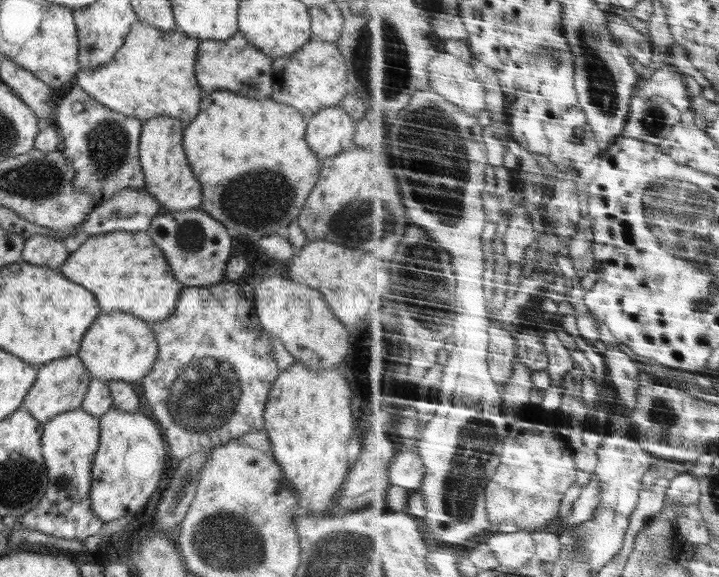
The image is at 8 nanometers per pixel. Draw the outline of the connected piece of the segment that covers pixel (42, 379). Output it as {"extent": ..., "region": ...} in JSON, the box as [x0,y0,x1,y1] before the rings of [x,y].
{"extent":[20,356,92,425],"region":[[[79,356],[63,357],[39,366],[36,380],[26,393],[20,408],[27,410],[38,422],[45,425],[54,416],[81,406],[92,376]]]}

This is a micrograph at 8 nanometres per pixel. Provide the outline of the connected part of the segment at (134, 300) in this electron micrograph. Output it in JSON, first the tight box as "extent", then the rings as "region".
{"extent":[58,231,183,323],"region":[[[146,231],[114,233],[96,235],[88,238],[76,251],[69,253],[66,260],[58,267],[59,271],[72,282],[89,290],[96,299],[101,313],[120,311],[133,314],[140,320],[149,323],[164,320],[174,312],[179,292],[183,284],[177,282],[171,274],[171,268],[162,254],[159,246],[146,234]]]}

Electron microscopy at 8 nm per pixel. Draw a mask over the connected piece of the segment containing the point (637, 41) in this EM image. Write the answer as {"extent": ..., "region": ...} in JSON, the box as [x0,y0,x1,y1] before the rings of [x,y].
{"extent":[607,9,654,66],"region":[[[613,9],[607,11],[607,19],[617,45],[624,49],[633,60],[645,66],[654,60],[654,46],[646,34],[636,30],[623,15],[615,13]]]}

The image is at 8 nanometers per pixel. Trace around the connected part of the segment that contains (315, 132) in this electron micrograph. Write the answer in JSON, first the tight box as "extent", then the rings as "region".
{"extent":[305,106,357,161],"region":[[[340,106],[322,108],[306,121],[305,141],[321,161],[353,146],[357,122]]]}

